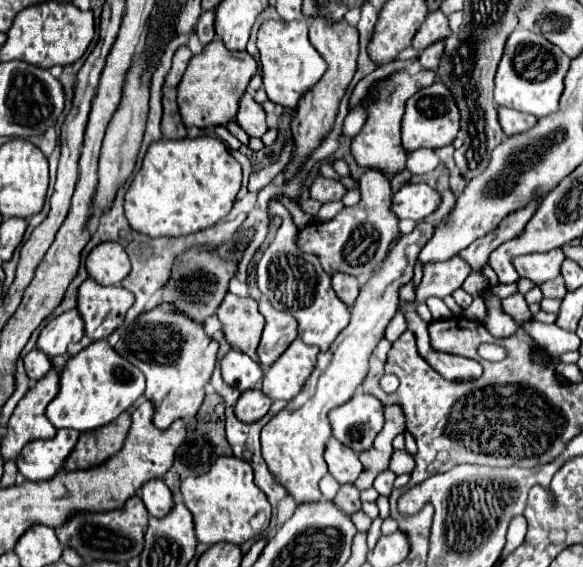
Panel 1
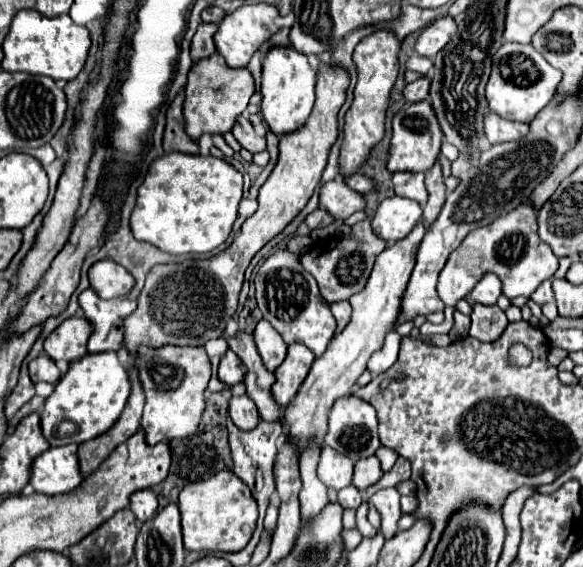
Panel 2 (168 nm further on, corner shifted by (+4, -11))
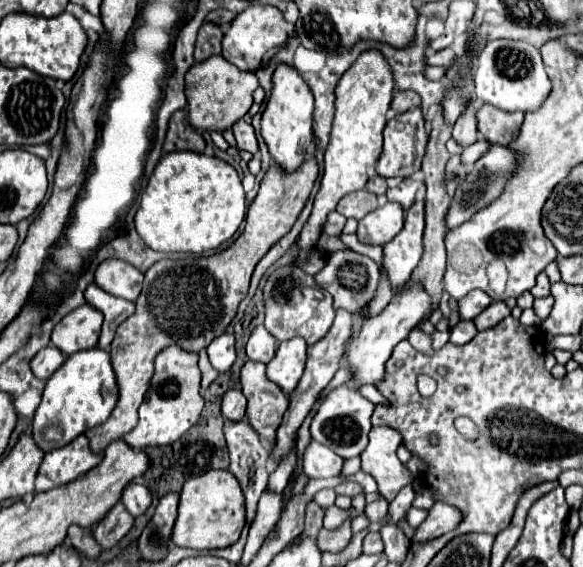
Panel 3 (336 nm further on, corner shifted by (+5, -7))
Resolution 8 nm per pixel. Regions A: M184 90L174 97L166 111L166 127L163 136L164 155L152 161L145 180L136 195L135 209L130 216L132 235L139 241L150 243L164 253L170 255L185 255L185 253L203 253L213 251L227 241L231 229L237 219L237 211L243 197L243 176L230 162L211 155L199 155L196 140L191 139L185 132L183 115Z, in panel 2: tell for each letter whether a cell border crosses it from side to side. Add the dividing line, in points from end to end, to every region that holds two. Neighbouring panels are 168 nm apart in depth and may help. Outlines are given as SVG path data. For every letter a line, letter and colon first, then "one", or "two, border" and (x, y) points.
A: two, border (165, 154), (174, 151), (198, 154)

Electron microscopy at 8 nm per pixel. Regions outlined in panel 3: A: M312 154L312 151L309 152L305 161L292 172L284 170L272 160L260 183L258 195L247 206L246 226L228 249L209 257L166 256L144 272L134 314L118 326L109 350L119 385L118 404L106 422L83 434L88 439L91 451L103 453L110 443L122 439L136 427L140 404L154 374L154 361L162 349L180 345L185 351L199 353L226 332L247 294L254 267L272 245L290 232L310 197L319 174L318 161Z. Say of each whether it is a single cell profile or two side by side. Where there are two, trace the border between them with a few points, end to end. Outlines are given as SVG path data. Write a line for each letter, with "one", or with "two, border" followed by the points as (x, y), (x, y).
A: one

